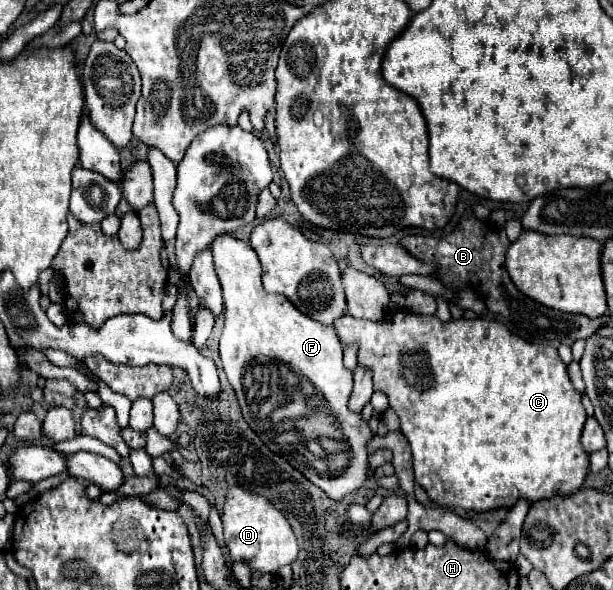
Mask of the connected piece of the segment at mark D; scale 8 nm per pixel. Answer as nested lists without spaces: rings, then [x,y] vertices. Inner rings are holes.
[[[230,488],[222,508],[222,522],[232,560],[246,562],[250,570],[272,574],[278,568],[292,564],[298,556],[298,542],[286,516],[274,504],[270,504],[268,498],[250,494],[242,488]]]

